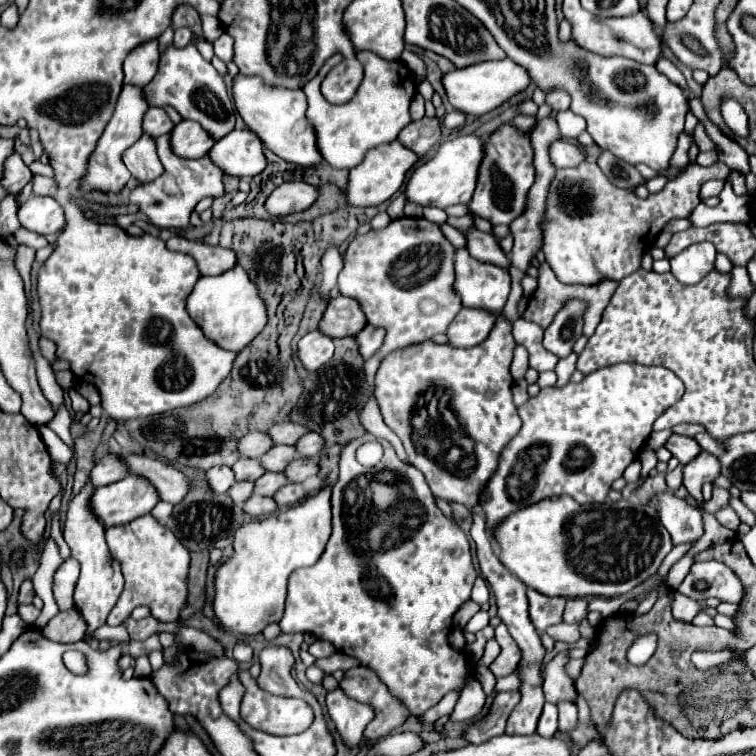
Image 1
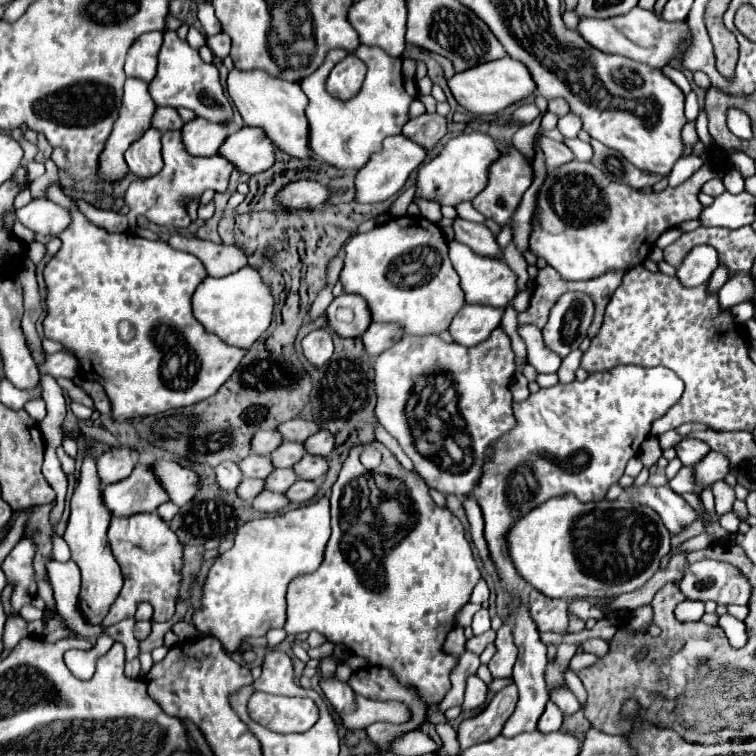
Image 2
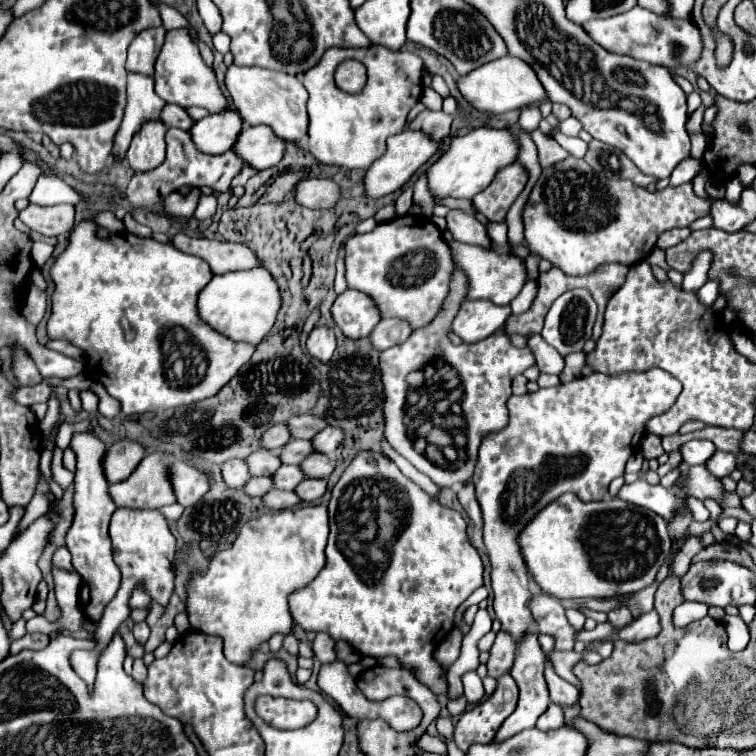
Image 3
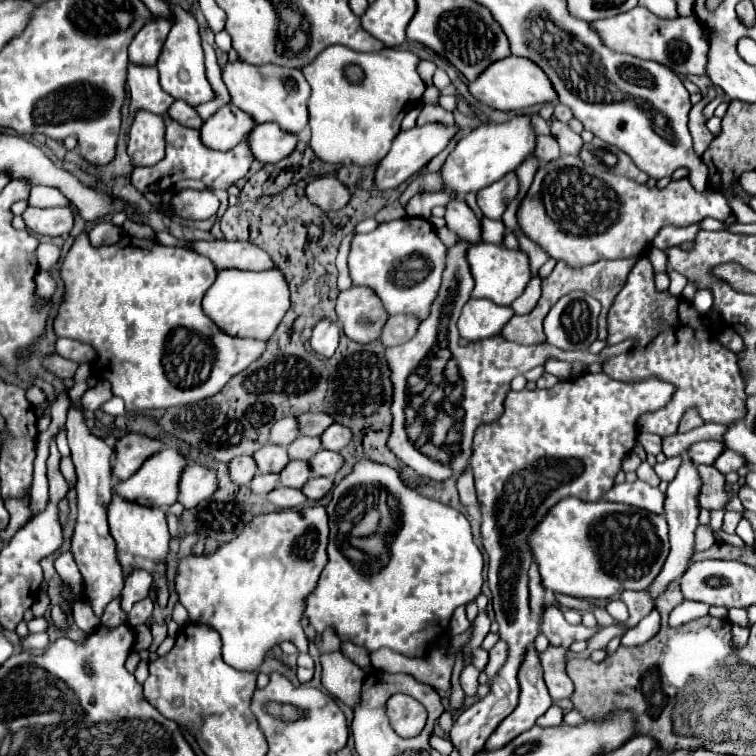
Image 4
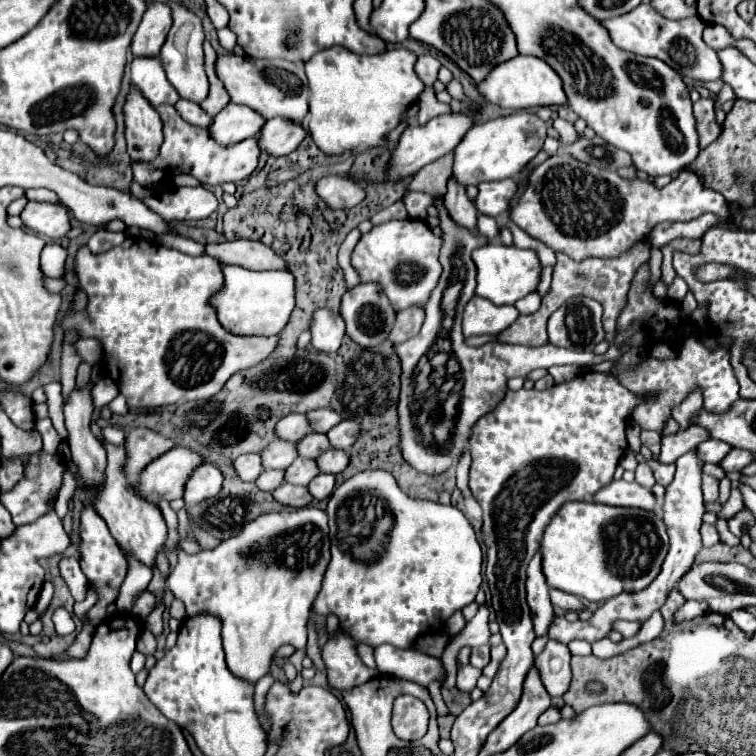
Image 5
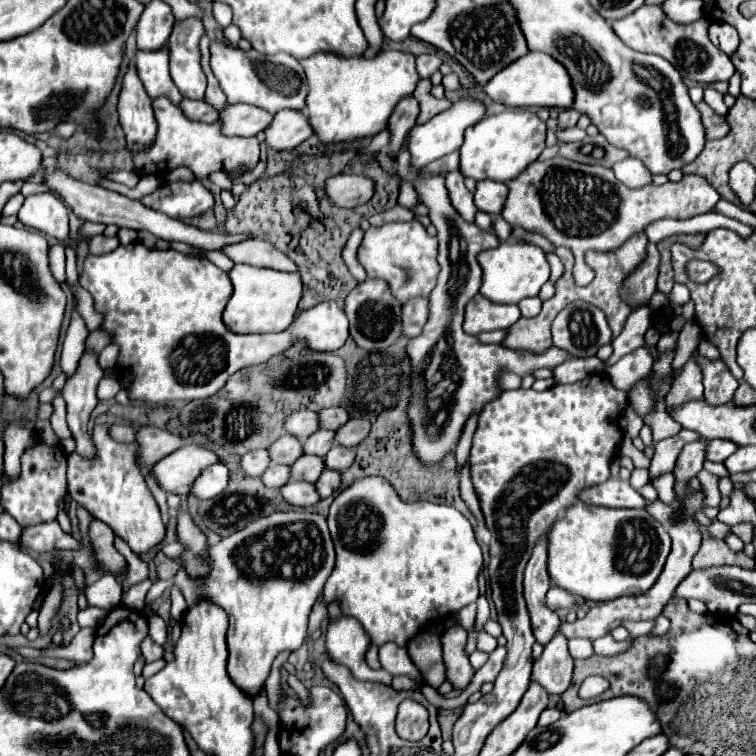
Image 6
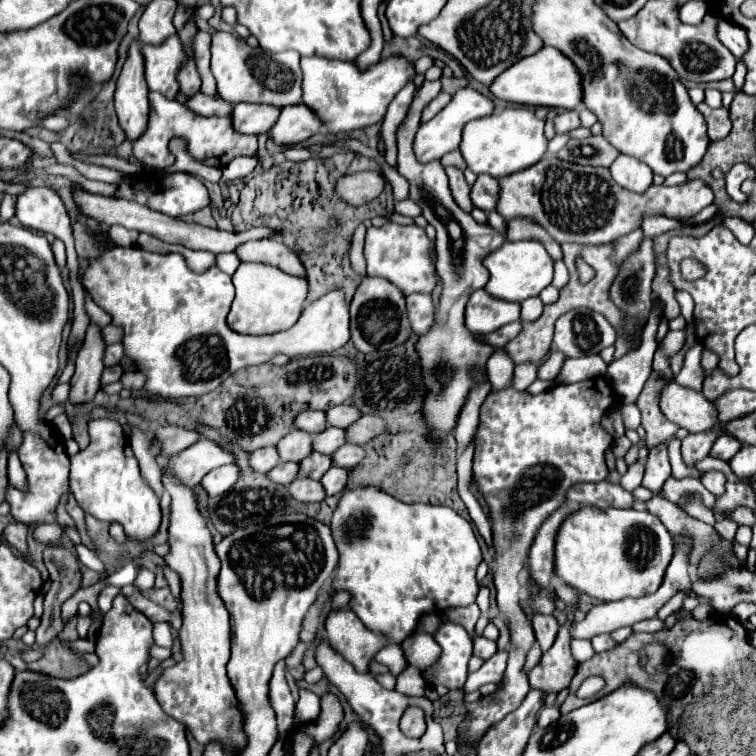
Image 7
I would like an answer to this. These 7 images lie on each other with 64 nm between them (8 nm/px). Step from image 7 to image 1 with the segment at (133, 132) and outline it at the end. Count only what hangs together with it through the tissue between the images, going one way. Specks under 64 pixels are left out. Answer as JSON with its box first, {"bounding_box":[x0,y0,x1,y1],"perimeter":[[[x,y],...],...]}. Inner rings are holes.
{"bounding_box":[124,134,162,182],"perimeter":[[[144,134],[124,152],[124,164],[138,182],[148,182],[162,174],[162,162],[156,154],[156,140]]]}

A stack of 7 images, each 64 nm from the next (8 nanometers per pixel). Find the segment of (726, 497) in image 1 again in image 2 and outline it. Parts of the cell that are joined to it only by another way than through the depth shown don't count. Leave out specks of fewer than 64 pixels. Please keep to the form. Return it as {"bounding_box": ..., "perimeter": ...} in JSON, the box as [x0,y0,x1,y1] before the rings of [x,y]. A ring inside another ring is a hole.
{"bounding_box":[712,480,736,514],"perimeter":[[[720,480],[712,486],[712,492],[714,492],[714,498],[716,498],[716,512],[718,514],[726,514],[732,510],[732,502],[736,500],[734,496],[734,486],[730,486],[728,482]]]}

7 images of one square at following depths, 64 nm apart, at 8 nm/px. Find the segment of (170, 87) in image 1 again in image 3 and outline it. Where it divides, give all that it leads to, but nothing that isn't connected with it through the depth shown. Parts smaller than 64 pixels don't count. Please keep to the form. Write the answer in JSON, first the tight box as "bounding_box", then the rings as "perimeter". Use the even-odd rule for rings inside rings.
{"bounding_box":[154,28,228,114],"perimeter":[[[188,28],[170,30],[166,34],[166,42],[164,42],[162,52],[156,60],[154,80],[156,80],[158,96],[162,96],[168,104],[178,104],[182,108],[202,106],[202,108],[208,108],[210,114],[222,112],[228,106],[228,102],[216,82],[214,70],[204,64],[200,50],[198,50],[198,44],[192,40]]]}

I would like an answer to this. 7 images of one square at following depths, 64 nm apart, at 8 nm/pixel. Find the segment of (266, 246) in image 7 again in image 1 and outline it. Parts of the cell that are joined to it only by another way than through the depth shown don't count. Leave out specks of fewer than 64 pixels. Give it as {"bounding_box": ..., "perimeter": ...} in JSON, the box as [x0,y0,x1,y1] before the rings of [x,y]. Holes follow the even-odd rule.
{"bounding_box":[166,236,238,276],"perimeter":[[[172,236],[170,240],[166,240],[166,246],[176,252],[192,254],[192,258],[196,258],[198,262],[202,276],[220,276],[238,264],[238,258],[230,248],[208,246],[202,242],[186,240],[182,236]]]}

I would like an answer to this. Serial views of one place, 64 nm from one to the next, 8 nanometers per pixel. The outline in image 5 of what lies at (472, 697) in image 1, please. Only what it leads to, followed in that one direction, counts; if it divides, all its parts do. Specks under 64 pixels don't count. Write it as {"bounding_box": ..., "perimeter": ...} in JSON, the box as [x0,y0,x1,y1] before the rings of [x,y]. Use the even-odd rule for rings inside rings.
{"bounding_box":[458,664,482,692],"perimeter":[[[458,664],[458,690],[462,690],[462,692],[472,692],[480,674],[482,674],[482,672],[480,672],[478,668],[470,666],[470,664],[466,664],[466,666],[460,666],[460,664]]]}

